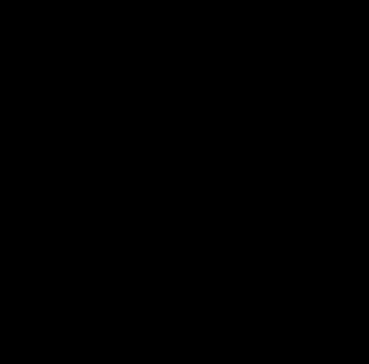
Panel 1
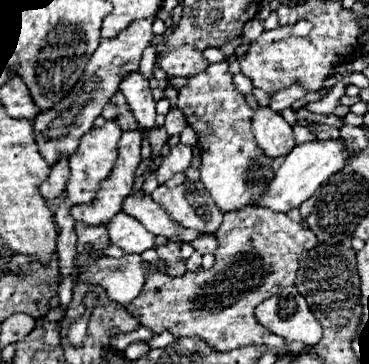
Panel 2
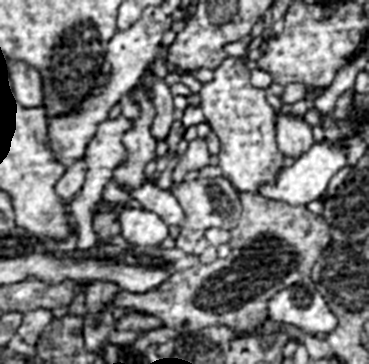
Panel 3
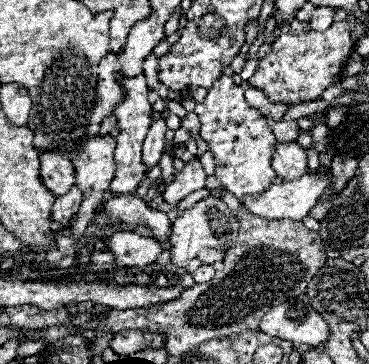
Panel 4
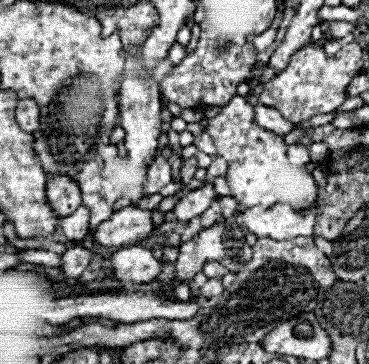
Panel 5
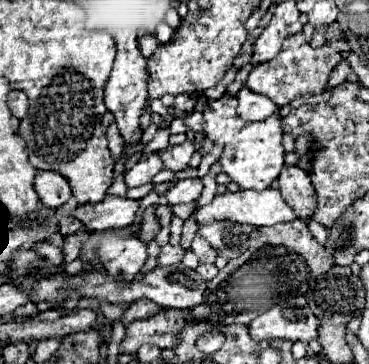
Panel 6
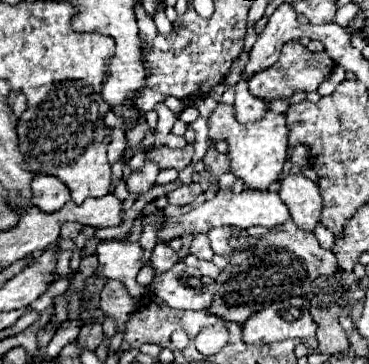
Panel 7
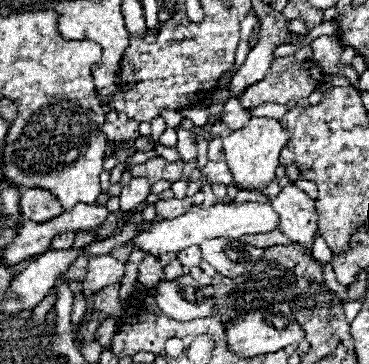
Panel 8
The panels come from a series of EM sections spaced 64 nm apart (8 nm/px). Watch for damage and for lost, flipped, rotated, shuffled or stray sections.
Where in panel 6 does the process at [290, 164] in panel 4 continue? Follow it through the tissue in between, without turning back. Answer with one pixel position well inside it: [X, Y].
[297, 191]

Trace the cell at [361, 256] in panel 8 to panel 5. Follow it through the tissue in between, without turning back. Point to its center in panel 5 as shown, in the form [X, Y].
[368, 238]

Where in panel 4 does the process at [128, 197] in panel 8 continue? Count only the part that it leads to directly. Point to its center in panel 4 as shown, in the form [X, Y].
[153, 148]

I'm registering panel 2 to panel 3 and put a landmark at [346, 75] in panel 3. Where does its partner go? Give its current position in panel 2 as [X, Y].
[330, 84]

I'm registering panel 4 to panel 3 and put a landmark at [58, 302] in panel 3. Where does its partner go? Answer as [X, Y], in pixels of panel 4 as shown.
[55, 323]

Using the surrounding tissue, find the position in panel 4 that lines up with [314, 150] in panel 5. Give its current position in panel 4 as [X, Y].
[304, 133]

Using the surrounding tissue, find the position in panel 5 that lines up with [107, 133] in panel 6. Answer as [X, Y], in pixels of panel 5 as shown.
[117, 147]

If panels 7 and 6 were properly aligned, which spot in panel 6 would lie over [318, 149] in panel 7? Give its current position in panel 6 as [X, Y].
[318, 149]

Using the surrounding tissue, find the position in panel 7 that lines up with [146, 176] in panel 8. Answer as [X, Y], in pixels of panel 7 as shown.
[154, 168]

